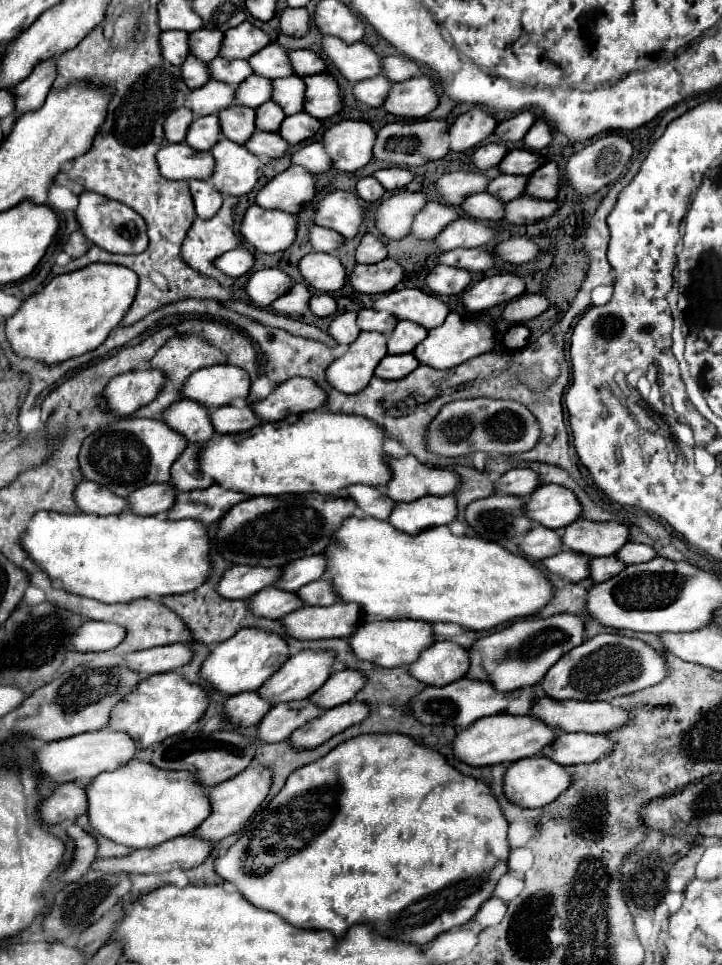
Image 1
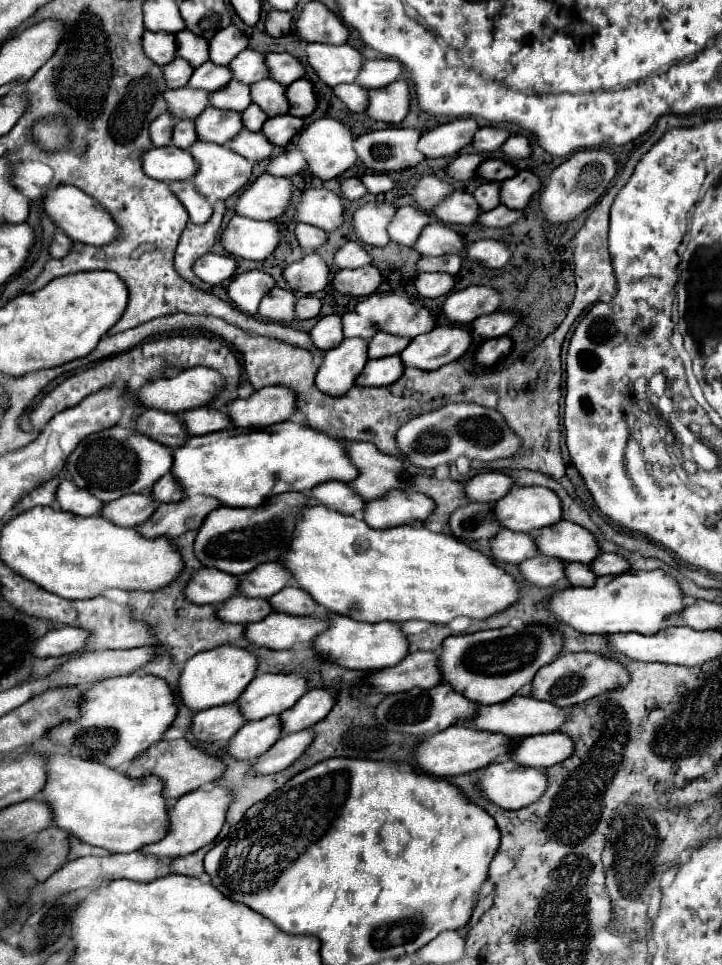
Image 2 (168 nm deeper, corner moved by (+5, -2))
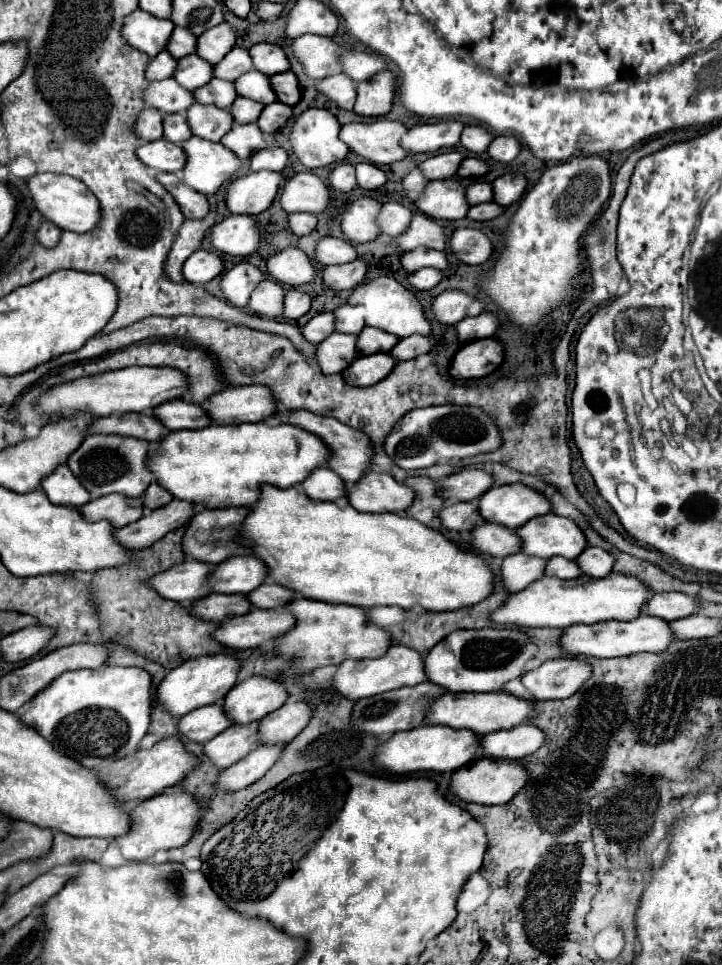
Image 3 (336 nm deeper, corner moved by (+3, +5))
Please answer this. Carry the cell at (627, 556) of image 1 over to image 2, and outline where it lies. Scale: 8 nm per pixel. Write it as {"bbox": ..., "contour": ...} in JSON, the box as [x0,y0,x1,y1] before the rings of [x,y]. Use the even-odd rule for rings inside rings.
{"bbox":[589,553,629,577],"contour":[[[601,553],[601,555],[597,555],[591,561],[589,567],[593,569],[593,573],[597,577],[603,577],[603,575],[619,575],[619,573],[629,571],[629,563],[621,555],[617,555],[617,553]]]}

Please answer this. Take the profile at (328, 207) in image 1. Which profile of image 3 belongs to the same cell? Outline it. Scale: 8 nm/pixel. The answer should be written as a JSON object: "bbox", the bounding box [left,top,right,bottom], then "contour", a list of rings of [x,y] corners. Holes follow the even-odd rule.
{"bbox":[279,172,329,214],"contour":[[[311,172],[295,174],[281,190],[279,202],[287,214],[321,214],[329,206],[329,186]]]}

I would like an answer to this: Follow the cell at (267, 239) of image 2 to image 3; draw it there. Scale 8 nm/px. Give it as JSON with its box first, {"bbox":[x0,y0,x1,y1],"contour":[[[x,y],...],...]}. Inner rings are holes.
{"bbox":[211,214,263,256],"contour":[[[231,214],[211,230],[211,244],[215,250],[231,256],[249,256],[259,250],[263,234],[251,216]]]}

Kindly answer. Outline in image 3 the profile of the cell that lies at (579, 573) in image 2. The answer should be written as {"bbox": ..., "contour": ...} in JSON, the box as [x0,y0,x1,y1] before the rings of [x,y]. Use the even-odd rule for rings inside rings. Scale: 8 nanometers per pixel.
{"bbox":[547,558,583,578],"contour":[[[551,558],[547,564],[547,576],[557,576],[557,578],[579,578],[583,572],[577,566],[575,560],[567,560],[567,558]]]}

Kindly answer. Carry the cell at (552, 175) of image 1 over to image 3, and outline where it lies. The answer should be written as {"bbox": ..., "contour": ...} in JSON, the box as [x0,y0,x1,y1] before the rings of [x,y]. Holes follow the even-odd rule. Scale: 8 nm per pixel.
{"bbox":[493,172,527,206],"contour":[[[519,172],[515,174],[503,174],[493,182],[493,194],[495,202],[501,206],[511,206],[517,202],[527,188],[527,178]]]}

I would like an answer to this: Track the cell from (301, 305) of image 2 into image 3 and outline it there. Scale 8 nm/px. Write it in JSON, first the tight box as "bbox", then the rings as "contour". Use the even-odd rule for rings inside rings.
{"bbox":[283,290,311,320],"contour":[[[289,290],[287,296],[285,296],[285,312],[283,312],[283,318],[297,320],[299,316],[307,314],[309,308],[311,308],[311,296],[309,294],[303,294],[299,290]]]}

